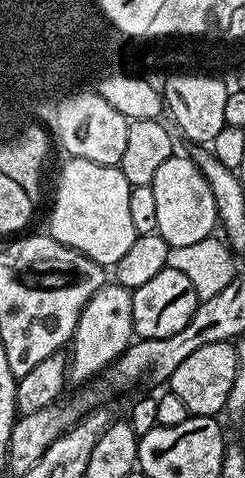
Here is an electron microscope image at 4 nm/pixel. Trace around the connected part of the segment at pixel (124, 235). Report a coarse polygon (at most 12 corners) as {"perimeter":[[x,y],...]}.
{"perimeter":[[68,157],[49,233],[114,268],[136,236],[118,166]]}

